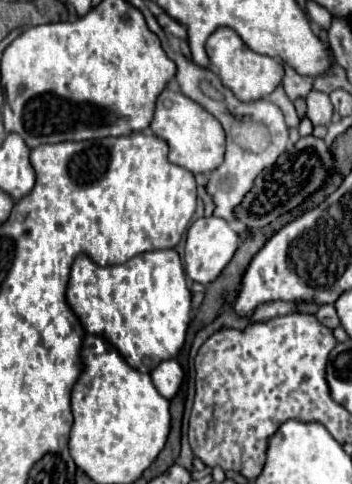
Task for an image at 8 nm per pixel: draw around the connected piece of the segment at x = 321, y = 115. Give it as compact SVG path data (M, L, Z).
M313 88L307 94L307 116L311 118L313 126L329 124L331 122L331 114L333 114L333 104L329 100L329 94L319 92L319 90Z

